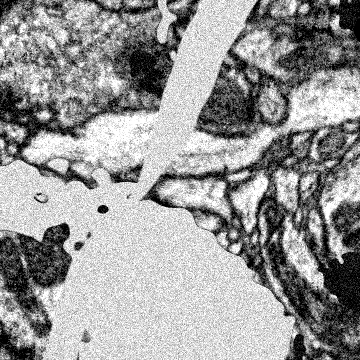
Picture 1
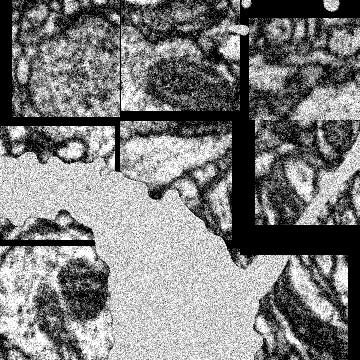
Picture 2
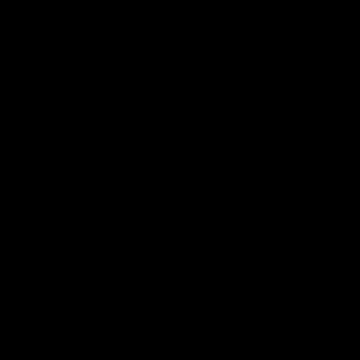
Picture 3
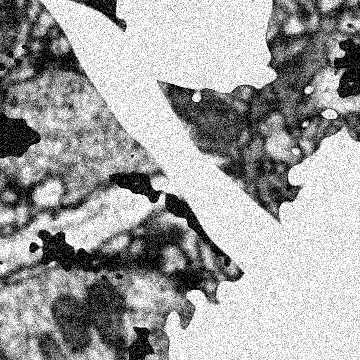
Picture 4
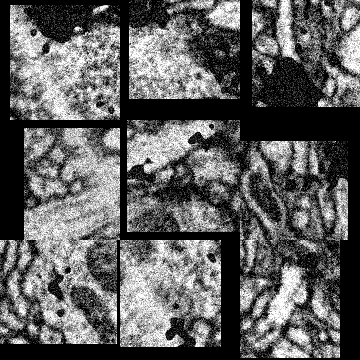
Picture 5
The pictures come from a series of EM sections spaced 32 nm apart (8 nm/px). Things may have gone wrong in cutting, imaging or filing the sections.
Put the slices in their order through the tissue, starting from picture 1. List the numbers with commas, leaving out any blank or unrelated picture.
1, 2, 4, 5

